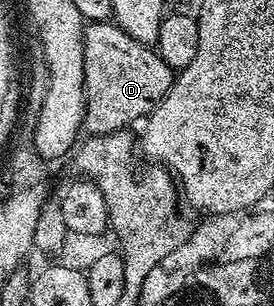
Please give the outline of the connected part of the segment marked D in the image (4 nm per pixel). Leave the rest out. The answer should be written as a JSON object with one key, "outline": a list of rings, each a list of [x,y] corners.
{"outline":[[[115,21],[85,25],[83,129],[89,135],[128,130],[131,122],[147,119],[170,92],[173,81],[174,71],[160,59],[155,49],[149,43],[131,38]]]}

